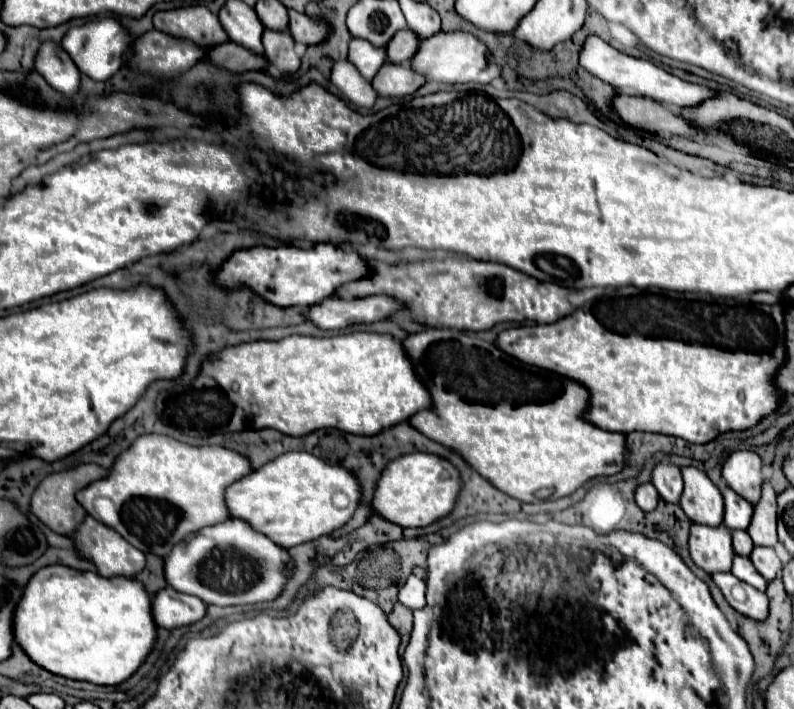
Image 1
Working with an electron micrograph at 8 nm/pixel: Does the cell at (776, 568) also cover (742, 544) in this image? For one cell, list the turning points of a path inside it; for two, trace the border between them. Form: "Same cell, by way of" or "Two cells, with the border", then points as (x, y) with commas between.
Two cells, with the border (750, 558), (752, 551), (755, 549), (755, 546)

